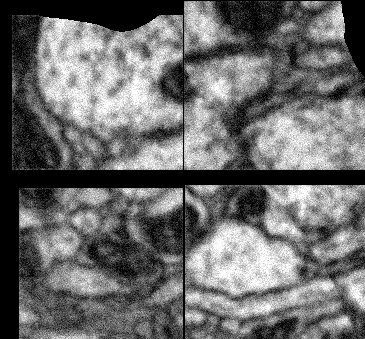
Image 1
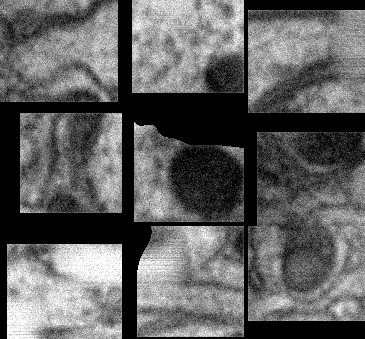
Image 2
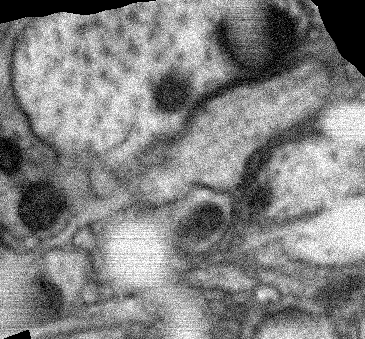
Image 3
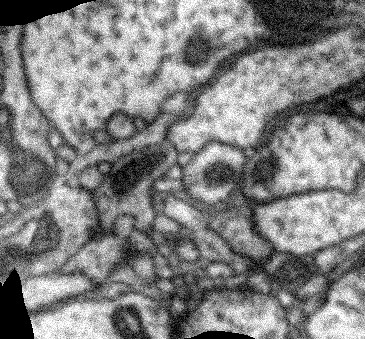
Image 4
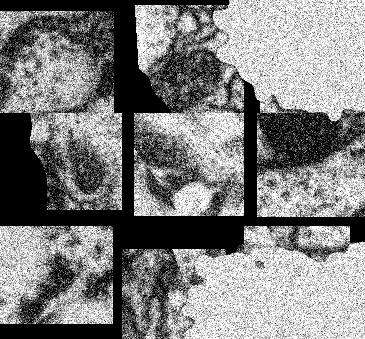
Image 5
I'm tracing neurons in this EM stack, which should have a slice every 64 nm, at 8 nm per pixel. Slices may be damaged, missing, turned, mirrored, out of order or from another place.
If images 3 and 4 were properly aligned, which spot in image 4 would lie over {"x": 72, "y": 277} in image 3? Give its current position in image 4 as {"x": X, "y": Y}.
{"x": 73, "y": 211}

